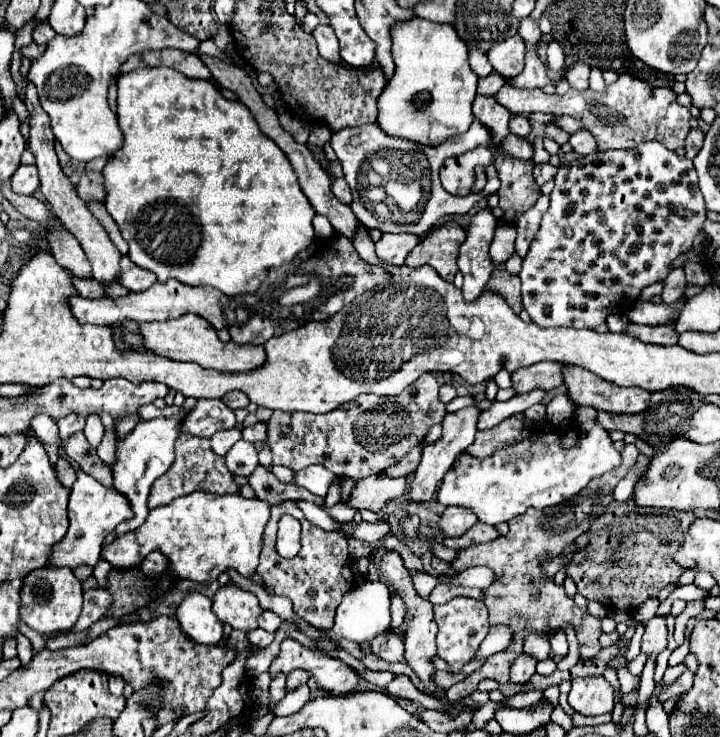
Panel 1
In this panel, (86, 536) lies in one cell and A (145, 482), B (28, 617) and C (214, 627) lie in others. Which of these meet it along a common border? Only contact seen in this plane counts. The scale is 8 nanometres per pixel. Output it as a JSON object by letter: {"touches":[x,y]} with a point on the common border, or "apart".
{"A":{"touches":[129,504]},"B":{"touches":[59,566]},"C":"apart"}

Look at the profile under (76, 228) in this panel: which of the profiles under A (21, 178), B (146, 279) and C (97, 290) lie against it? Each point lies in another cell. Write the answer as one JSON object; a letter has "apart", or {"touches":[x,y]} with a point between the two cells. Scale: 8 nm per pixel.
{"A":{"touches":[37,174]},"B":{"touches":[120,270]},"C":{"touches":[98,281]}}

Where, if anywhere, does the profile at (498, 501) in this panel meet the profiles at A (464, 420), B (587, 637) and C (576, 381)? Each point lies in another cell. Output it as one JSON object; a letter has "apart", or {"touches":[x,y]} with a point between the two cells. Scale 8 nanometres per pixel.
{"A":{"touches":[452,465]},"B":{"touches":[572,498]},"C":{"touches":[588,406]}}

